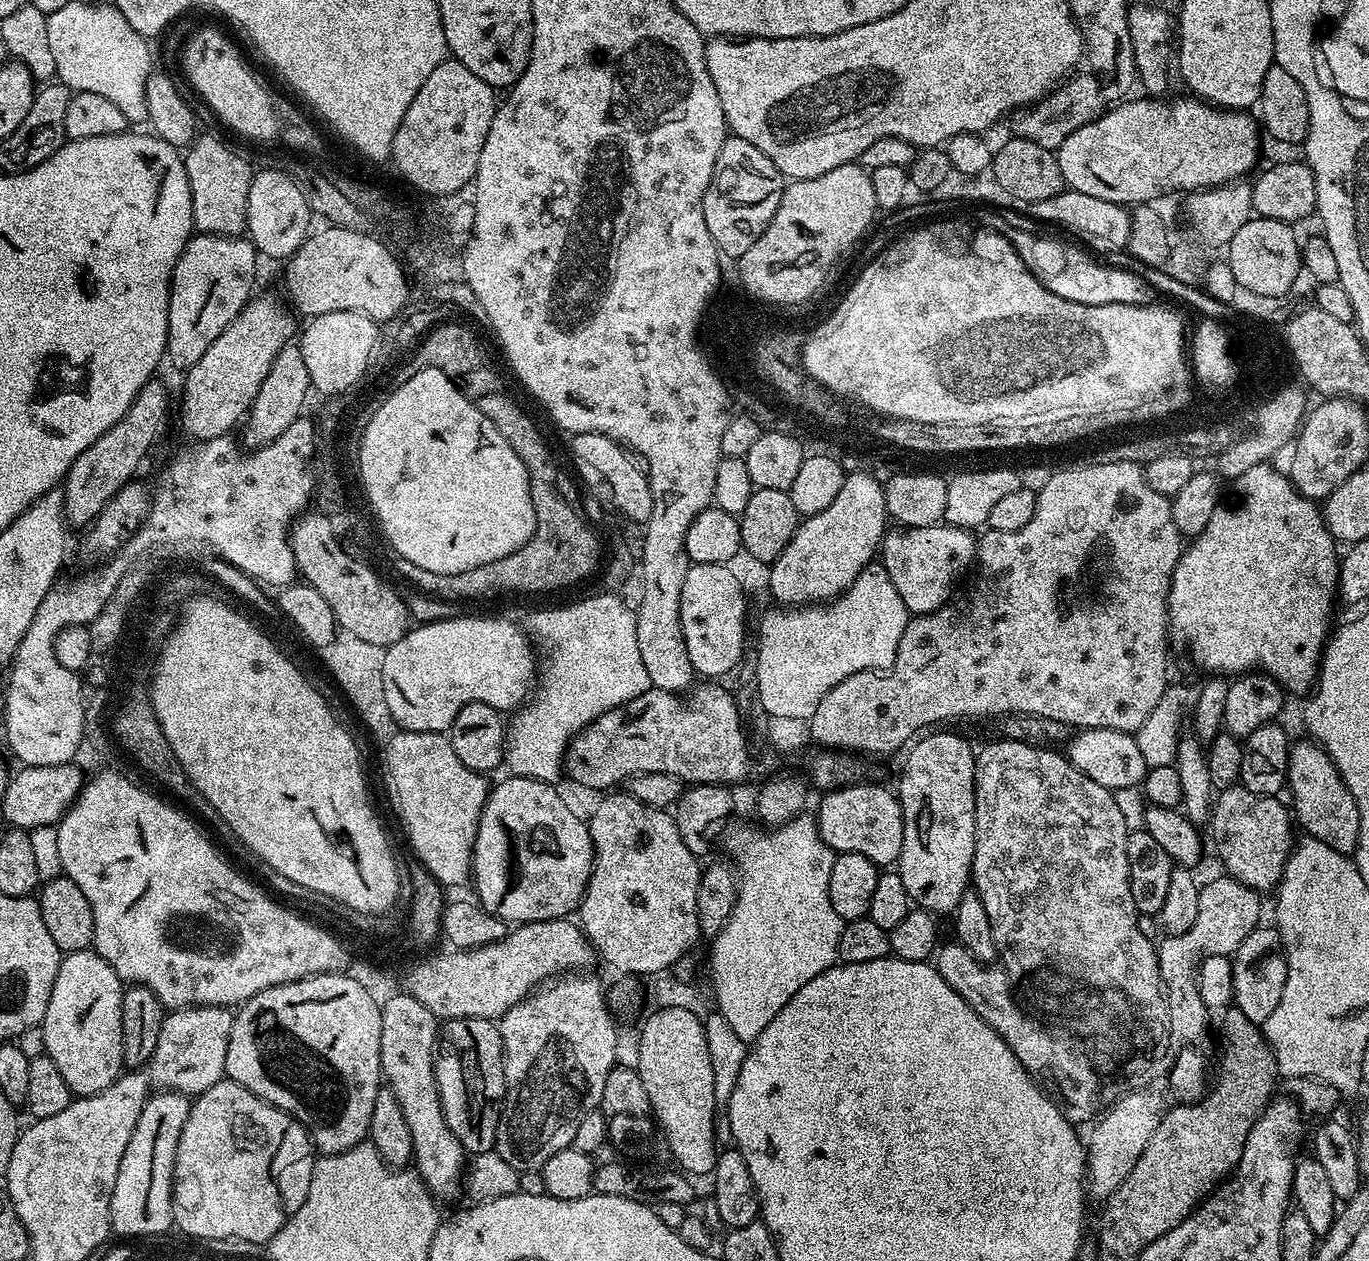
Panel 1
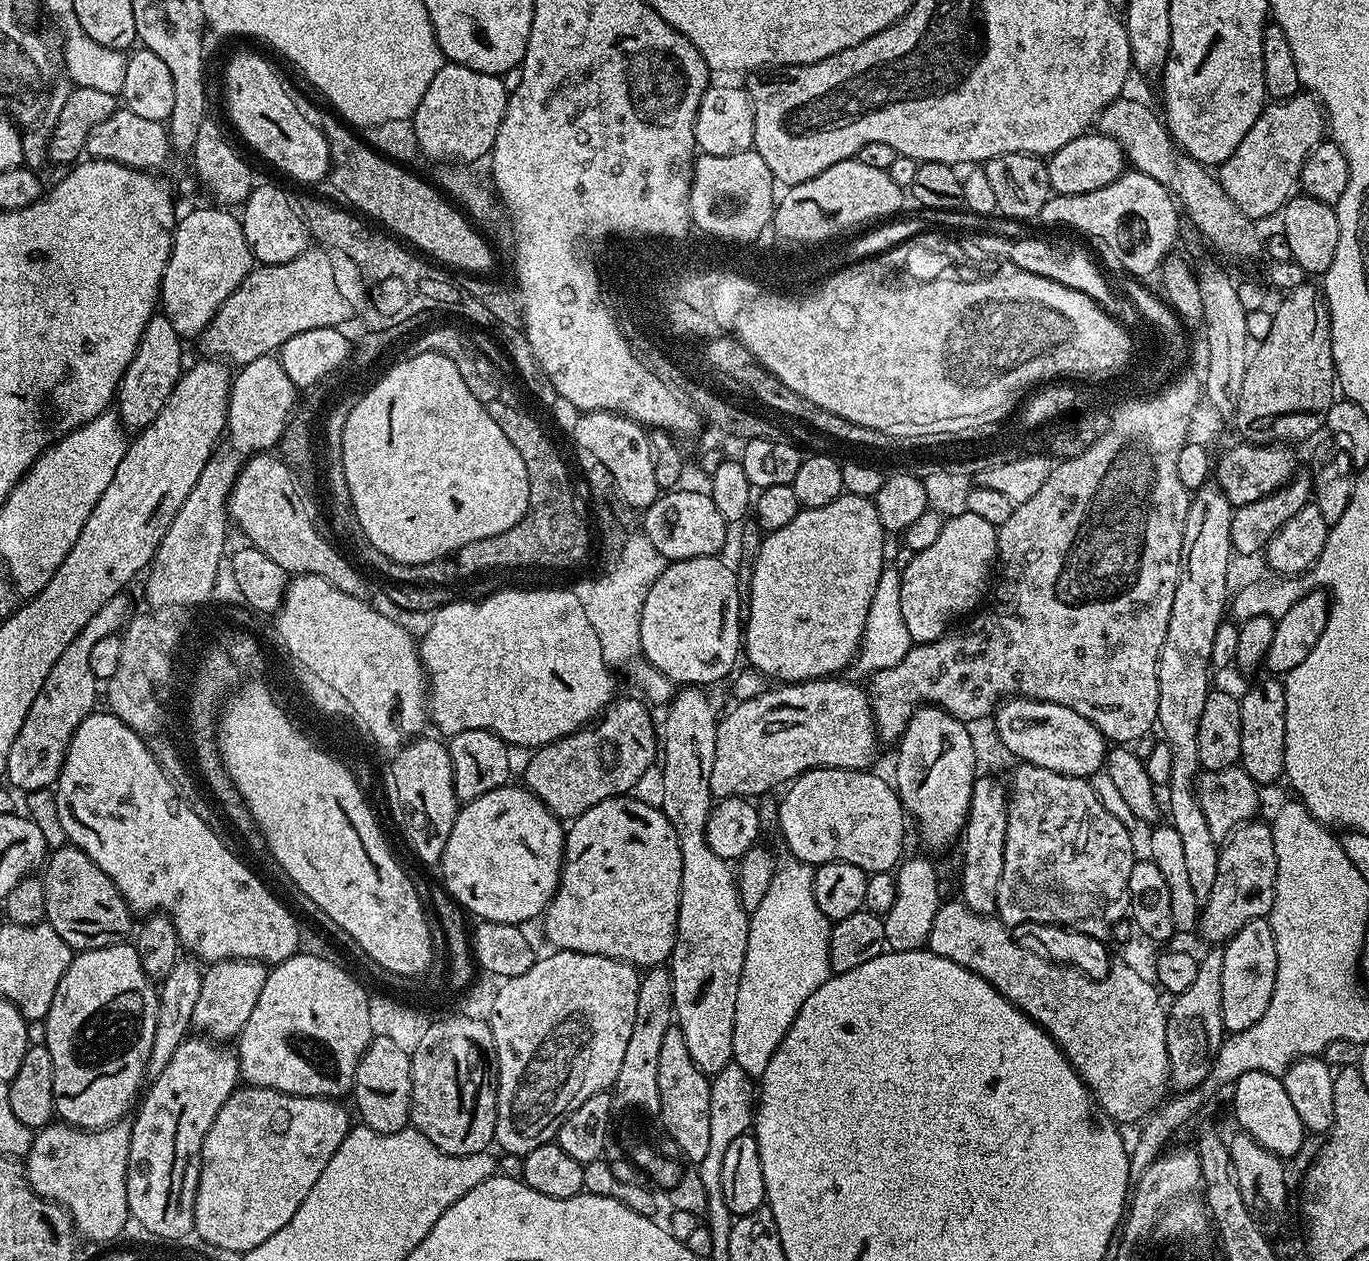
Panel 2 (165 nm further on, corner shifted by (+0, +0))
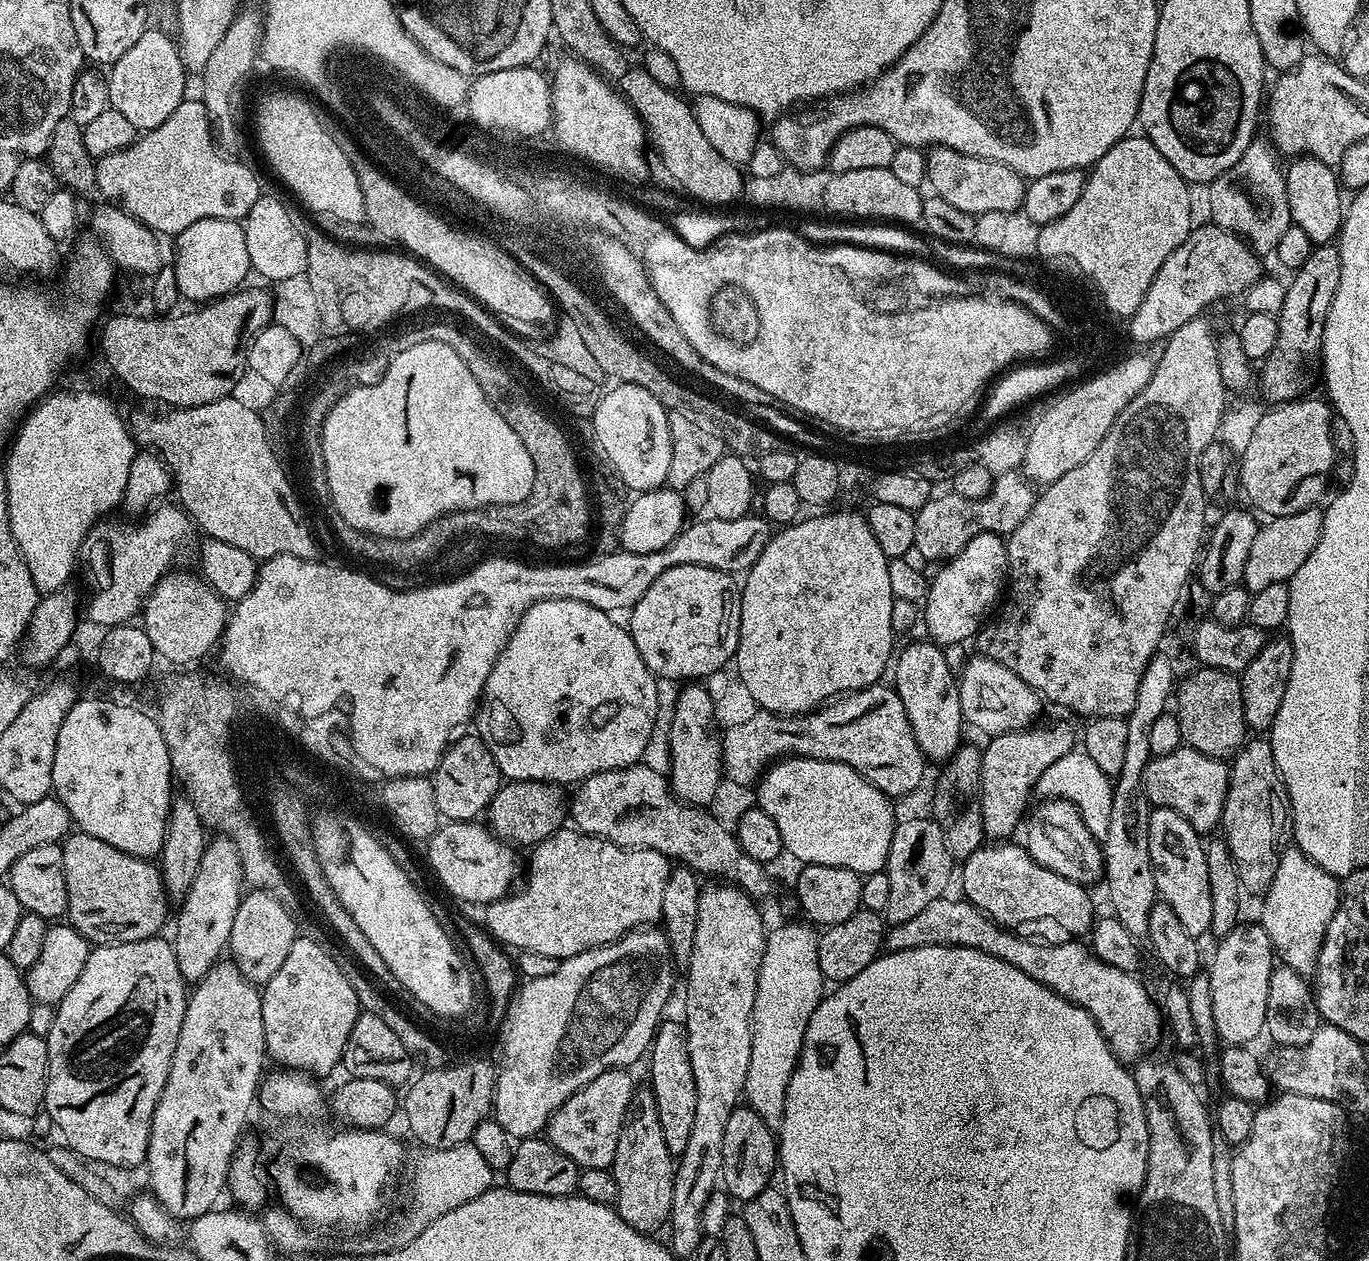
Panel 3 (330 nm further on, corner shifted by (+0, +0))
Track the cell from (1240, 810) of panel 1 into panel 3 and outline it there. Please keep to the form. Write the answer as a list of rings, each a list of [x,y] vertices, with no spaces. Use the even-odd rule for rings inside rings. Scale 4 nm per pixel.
[[[1181,746],[1165,756],[1153,756],[1144,768],[1144,795],[1149,805],[1173,808],[1194,830],[1207,834],[1221,827],[1220,813],[1224,810],[1228,793],[1229,765],[1218,758],[1210,758],[1198,750]]]

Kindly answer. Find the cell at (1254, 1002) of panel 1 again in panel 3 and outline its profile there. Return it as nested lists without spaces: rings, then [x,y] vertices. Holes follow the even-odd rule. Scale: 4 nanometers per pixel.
[[[1237,923],[1230,934],[1219,937],[1212,965],[1207,965],[1210,995],[1213,1003],[1214,1026],[1219,1039],[1228,1046],[1248,1046],[1256,1035],[1265,1031],[1267,994],[1274,967],[1272,943],[1263,924]]]

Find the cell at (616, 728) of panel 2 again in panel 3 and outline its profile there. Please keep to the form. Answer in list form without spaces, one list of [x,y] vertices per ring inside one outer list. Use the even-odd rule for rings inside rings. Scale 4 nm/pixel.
[[[510,780],[501,783],[486,809],[487,827],[513,846],[538,845],[548,836],[559,832],[565,823],[566,796],[560,792],[563,792],[561,785],[548,784],[544,780]]]

